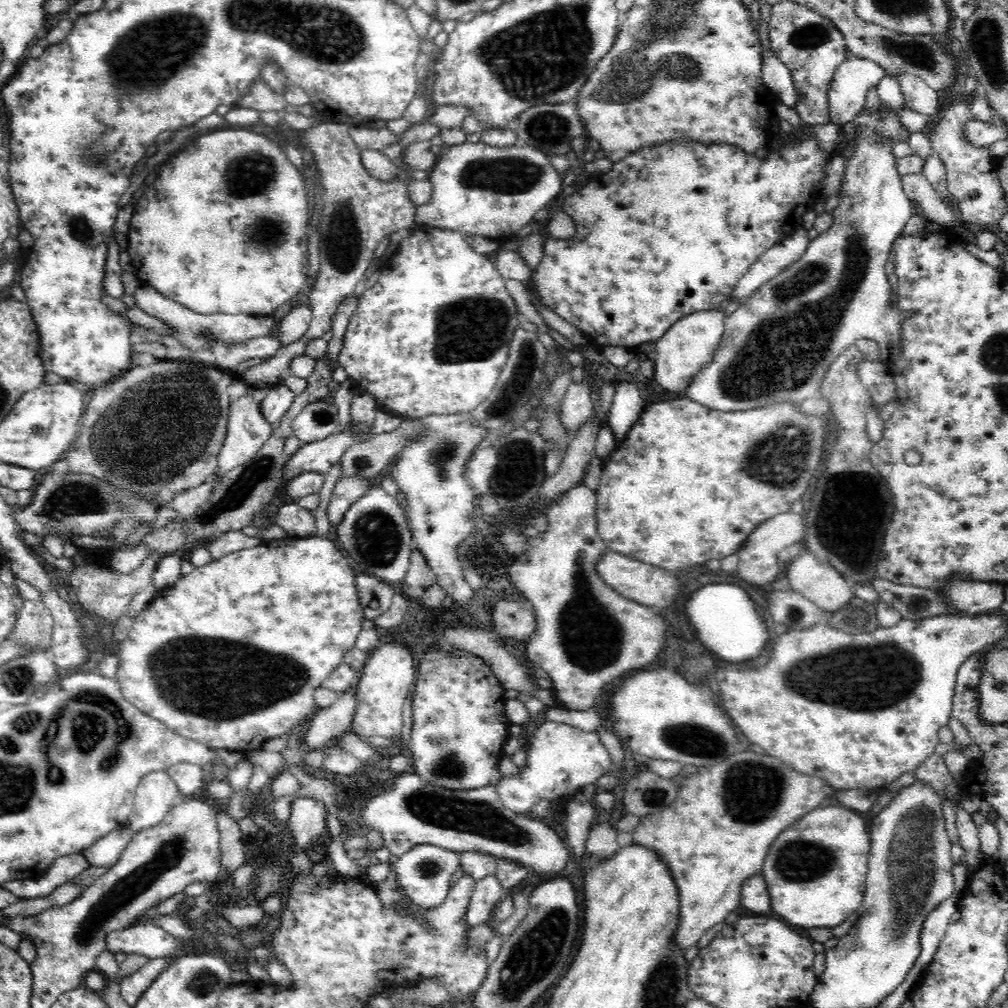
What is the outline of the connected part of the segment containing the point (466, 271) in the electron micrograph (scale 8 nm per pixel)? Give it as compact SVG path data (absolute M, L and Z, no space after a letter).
M415 225L414 230L398 244L398 247L397 255L384 265L385 271L380 275L379 282L359 296L359 302L345 332L343 347L336 363L348 373L357 390L369 392L380 408L400 415L405 420L420 420L430 415L473 411L494 390L500 372L508 360L514 331L522 320L514 300L505 288L505 279L498 273L494 263L485 255L474 251L466 237L458 231L430 225Z

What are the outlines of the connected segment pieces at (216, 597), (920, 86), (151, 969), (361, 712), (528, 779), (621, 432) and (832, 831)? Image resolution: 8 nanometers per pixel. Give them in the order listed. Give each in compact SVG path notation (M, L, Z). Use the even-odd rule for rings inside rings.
M316 535L301 539L290 536L272 539L254 548L230 552L218 560L213 560L210 564L196 567L189 574L181 575L174 586L156 593L146 610L135 618L128 638L120 643L120 653L117 655L120 664L118 664L115 678L126 701L148 716L163 722L176 734L206 744L213 750L227 748L248 752L269 744L270 738L285 734L296 724L305 725L306 720L311 718L317 710L315 691L344 661L348 650L355 647L358 636L363 630L364 620L365 614L360 605L358 589L356 589L356 570L352 567L350 559L344 556L332 540ZM208 638L212 638L214 642L220 640L226 644L254 644L254 646L216 646L216 644L208 644Z
M887 72L888 77L896 77L901 84L901 91L904 95L906 107L919 112L927 117L935 117L940 110L940 98L938 91L930 88L923 80L920 80L915 74L892 74Z
M152 958L133 974L119 983L120 994L133 1007L140 995L156 980L156 977L170 964L171 958Z
M406 640L388 642L370 652L367 662L359 673L356 684L358 710L352 718L350 730L362 738L384 736L392 738L403 729L403 704L416 686L412 652Z
M545 721L530 736L530 746L525 752L527 765L516 774L503 775L496 786L502 804L519 815L531 816L530 808L540 799L564 805L571 794L594 784L603 774L615 771L610 753L600 737L568 723Z
M628 380L618 381L606 422L617 442L622 442L628 436L630 428L640 419L642 411L636 385Z
M848 807L815 808L772 842L760 874L767 884L771 910L790 926L833 929L862 907L871 833L854 812Z

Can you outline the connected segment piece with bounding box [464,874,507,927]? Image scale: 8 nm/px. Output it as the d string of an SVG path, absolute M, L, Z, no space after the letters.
M488 874L482 880L475 882L470 906L464 914L466 923L471 927L490 924L492 912L497 909L497 905L503 900L506 892L505 888L500 886L495 874Z

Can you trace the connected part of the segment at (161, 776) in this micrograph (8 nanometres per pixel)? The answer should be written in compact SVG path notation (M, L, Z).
M164 770L145 774L135 792L132 814L127 826L134 833L154 826L172 807L172 800L179 796L177 784Z

